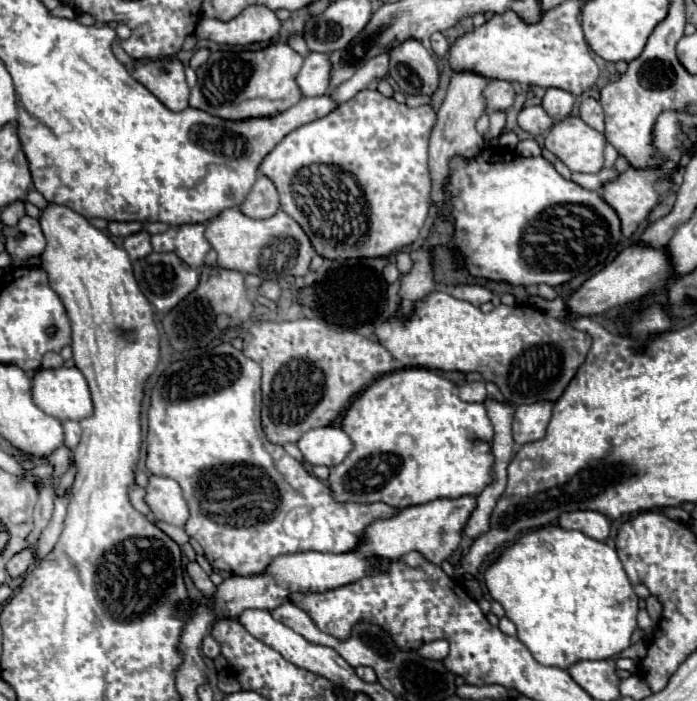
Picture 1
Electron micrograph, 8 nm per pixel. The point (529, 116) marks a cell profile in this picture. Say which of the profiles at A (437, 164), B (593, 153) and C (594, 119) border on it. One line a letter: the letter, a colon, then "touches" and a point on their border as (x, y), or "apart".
A: apart
B: touches (550, 128)
C: apart

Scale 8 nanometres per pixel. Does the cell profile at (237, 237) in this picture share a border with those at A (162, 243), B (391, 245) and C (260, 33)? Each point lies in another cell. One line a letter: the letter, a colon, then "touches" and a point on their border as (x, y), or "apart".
A: touches (207, 238)
B: touches (301, 228)
C: apart

